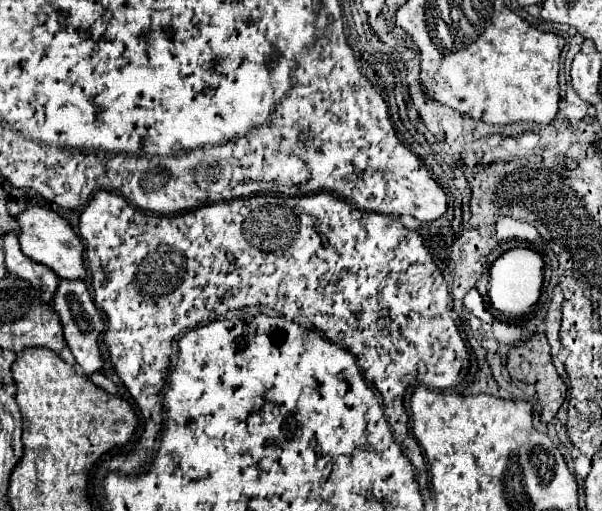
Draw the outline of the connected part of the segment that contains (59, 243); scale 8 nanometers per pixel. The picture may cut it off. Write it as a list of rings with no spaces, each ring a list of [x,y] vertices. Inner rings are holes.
[[[33,207],[23,211],[17,217],[21,231],[19,231],[19,243],[21,249],[27,257],[31,257],[31,261],[47,265],[57,277],[61,279],[85,279],[85,265],[83,265],[83,243],[81,237],[73,231],[73,227],[59,217],[55,211],[45,209],[45,207]]]

